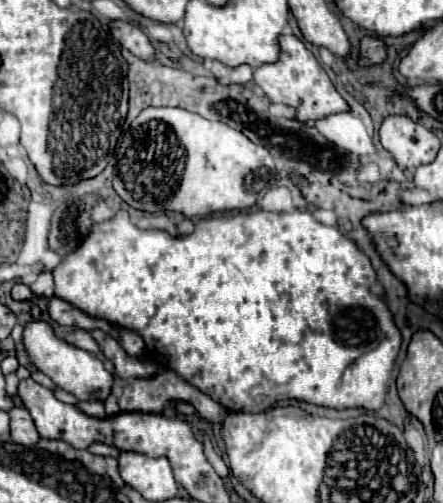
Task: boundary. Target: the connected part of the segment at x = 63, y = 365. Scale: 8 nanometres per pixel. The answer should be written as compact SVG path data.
M43 320L27 322L23 328L23 344L25 344L25 350L27 350L33 366L37 370L41 370L43 374L47 374L59 388L75 394L79 400L89 400L89 398L105 400L111 394L113 376L103 368L101 360L97 360L87 350L81 350L81 348L57 338L53 328L47 322L43 322Z

